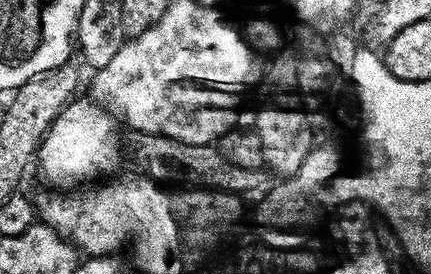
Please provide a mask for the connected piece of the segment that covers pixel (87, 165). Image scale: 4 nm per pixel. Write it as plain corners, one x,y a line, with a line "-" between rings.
91,98
79,99
65,107
40,144
38,167
40,163
41,173
52,181
76,181
82,177
92,179
103,171
114,170
120,163
122,143
115,138
117,120
99,102

